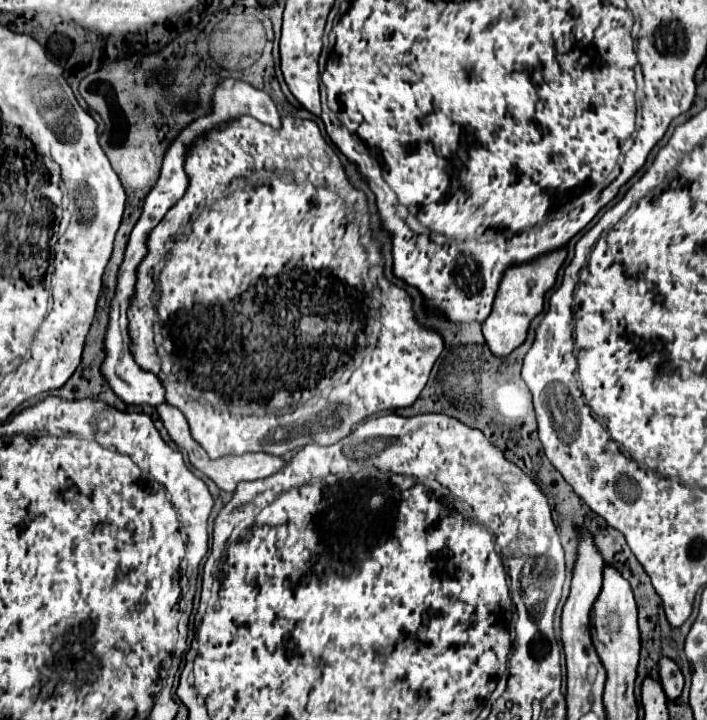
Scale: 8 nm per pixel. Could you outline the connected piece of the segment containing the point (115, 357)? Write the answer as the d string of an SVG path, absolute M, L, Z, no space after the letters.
M108 327L104 335L104 347L106 347L106 359L102 361L102 377L110 385L110 389L130 405L160 405L164 403L164 387L160 379L144 369L138 367L138 363L132 359L130 343L128 343L128 327Z

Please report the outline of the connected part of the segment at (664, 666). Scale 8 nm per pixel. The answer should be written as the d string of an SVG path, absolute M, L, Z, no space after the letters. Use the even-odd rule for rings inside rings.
M666 657L660 659L660 683L670 701L680 697L682 687L684 687L684 677L672 659L666 659Z

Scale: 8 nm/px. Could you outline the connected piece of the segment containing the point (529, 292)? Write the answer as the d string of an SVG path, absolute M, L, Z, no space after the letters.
M560 247L552 253L544 253L538 259L532 259L532 263L526 261L520 265L512 265L504 271L504 279L500 281L492 313L482 323L484 339L486 339L486 343L494 355L498 355L498 357L510 355L526 339L528 325L542 311L544 295L548 289L554 287L558 269L562 267L566 255L568 255L566 247Z

